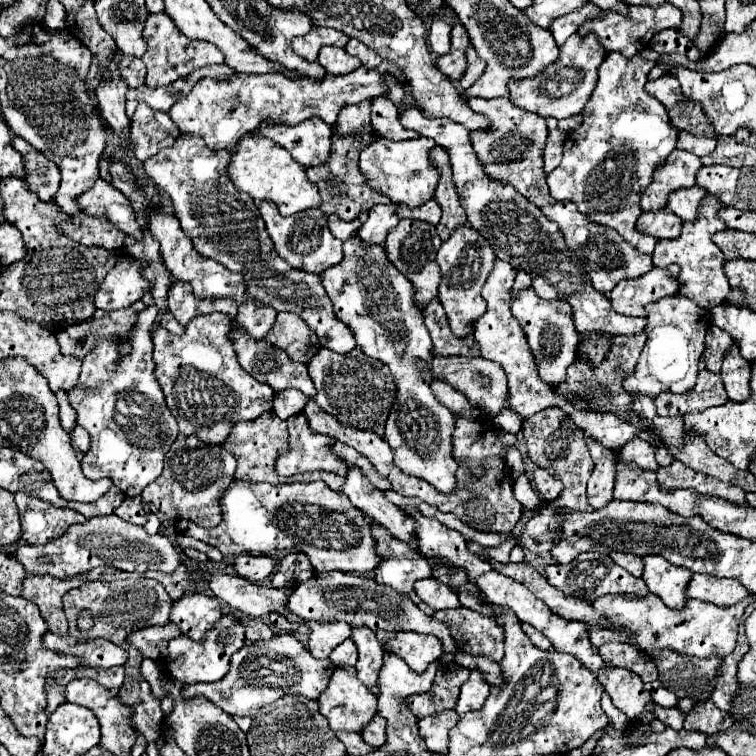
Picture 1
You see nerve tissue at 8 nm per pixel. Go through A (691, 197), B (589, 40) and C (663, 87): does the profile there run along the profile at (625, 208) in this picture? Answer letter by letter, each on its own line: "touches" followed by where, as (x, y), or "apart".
A: apart
B: touches (595, 84)
C: touches (654, 96)

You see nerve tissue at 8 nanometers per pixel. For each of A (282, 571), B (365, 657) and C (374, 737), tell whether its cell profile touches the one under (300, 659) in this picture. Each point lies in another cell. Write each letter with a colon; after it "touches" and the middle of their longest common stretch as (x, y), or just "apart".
A: apart
B: apart
C: apart

